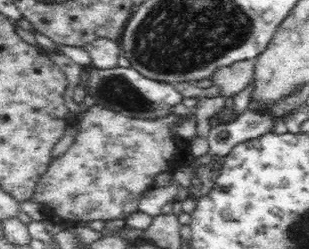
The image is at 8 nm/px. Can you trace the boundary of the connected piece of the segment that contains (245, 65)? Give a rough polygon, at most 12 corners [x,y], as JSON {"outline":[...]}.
{"outline":[[253,60],[219,68],[210,75],[222,98],[249,87]]}

